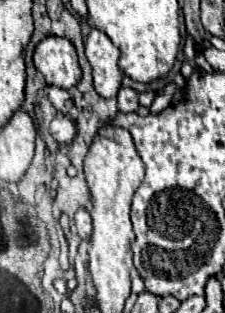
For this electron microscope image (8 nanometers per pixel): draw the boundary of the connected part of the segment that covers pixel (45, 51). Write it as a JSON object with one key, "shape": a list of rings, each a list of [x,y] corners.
{"shape":[[[44,38],[34,50],[34,66],[44,74],[46,84],[64,90],[74,88],[82,76],[76,48],[68,38]]]}

